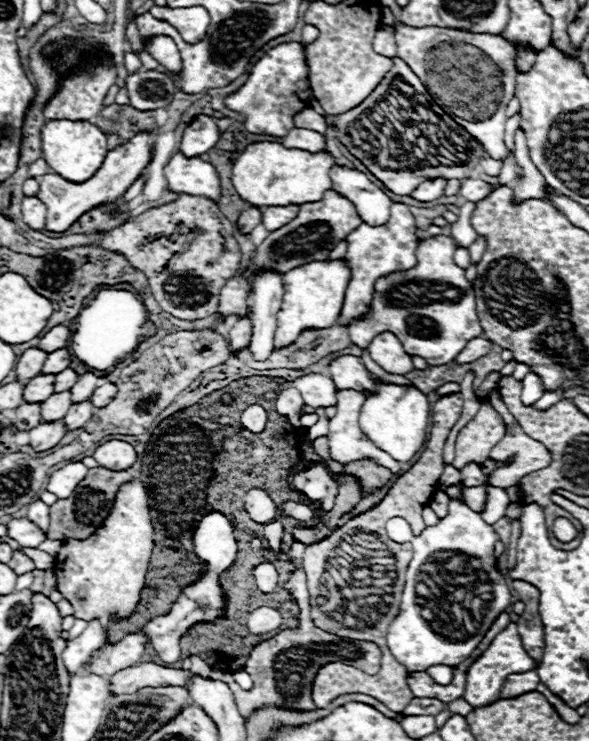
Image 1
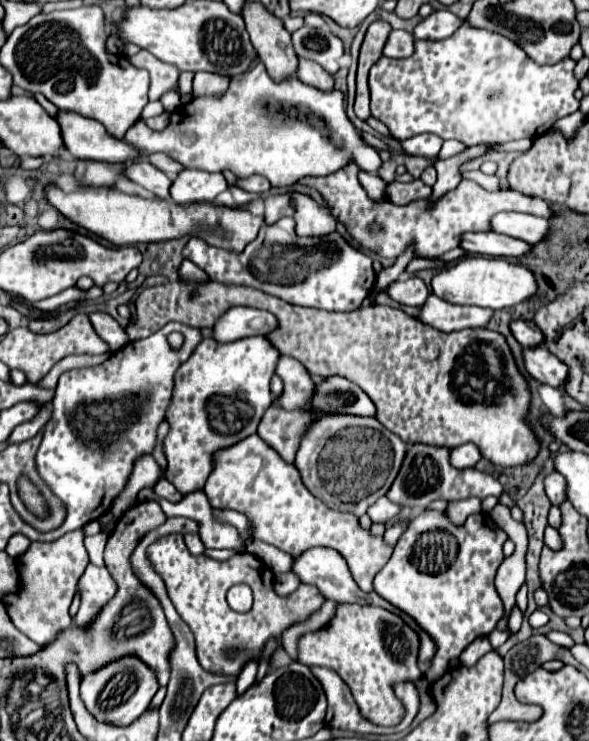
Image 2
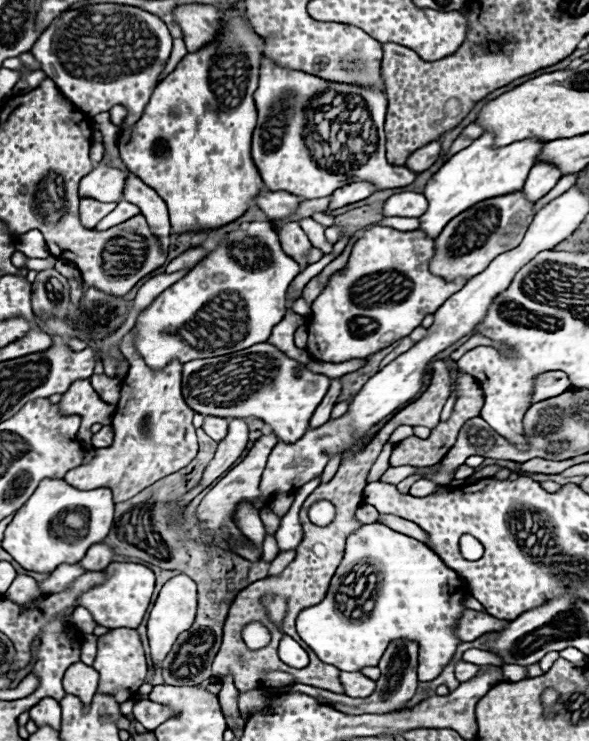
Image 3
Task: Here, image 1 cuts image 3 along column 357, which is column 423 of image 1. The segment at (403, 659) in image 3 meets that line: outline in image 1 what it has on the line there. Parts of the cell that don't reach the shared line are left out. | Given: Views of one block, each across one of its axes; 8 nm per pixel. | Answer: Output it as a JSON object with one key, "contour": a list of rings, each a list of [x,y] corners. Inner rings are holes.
{"contour":[[[414,698],[406,708],[404,708],[404,716],[418,716],[418,714],[432,714],[436,716],[446,704],[436,700],[436,698]]]}

